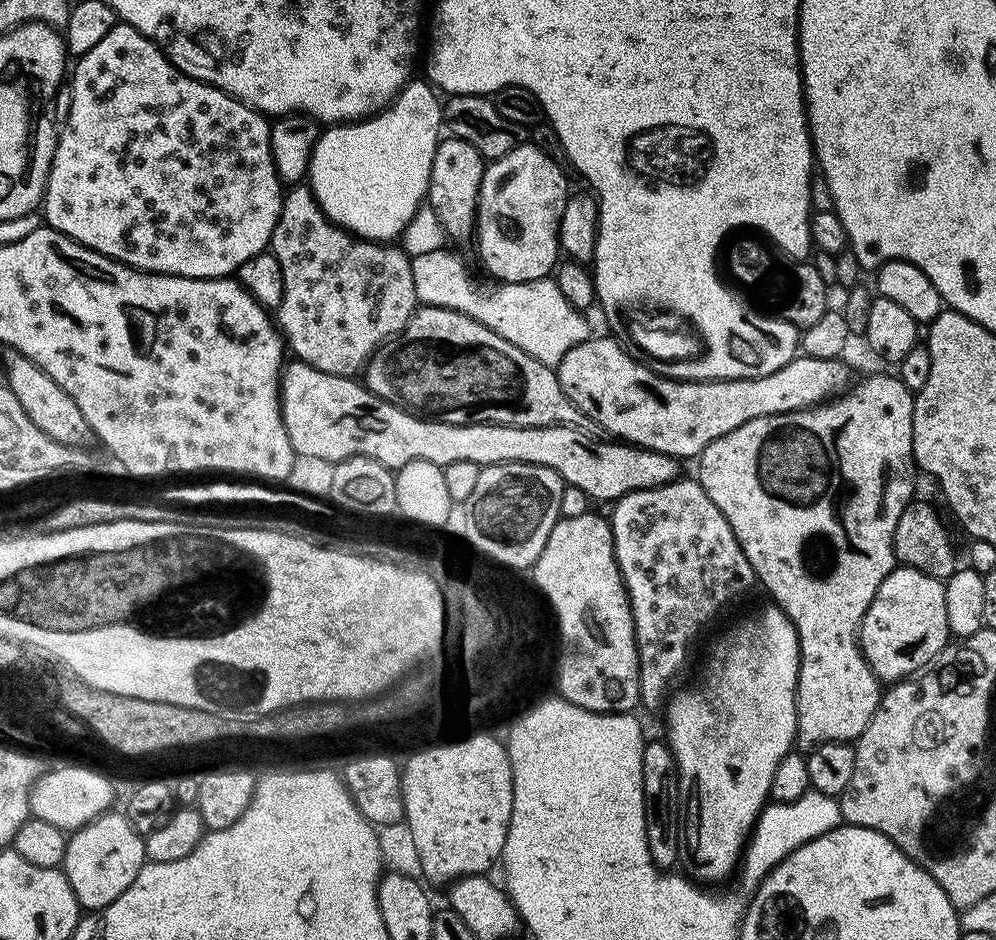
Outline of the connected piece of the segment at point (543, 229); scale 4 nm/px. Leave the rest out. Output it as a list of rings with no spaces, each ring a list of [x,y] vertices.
[[[531,142],[519,144],[510,154],[491,161],[485,167],[482,186],[476,207],[476,231],[474,245],[484,268],[493,276],[494,281],[505,284],[534,282],[553,275],[557,267],[560,250],[560,219],[570,195],[568,180],[564,172]]]

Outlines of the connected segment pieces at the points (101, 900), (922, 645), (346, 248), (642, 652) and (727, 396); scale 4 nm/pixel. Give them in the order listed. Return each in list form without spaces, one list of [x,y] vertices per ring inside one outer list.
[[[109,810],[85,828],[77,828],[68,836],[62,870],[74,890],[81,909],[92,914],[104,911],[114,898],[130,890],[130,882],[138,878],[146,863],[144,837],[134,830],[123,811]]]
[[[897,566],[878,586],[876,597],[870,602],[860,623],[860,653],[885,685],[891,686],[909,679],[931,665],[937,654],[949,643],[950,633],[946,622],[946,590],[944,581],[930,578],[913,568]]]
[[[307,183],[291,185],[283,193],[278,222],[274,226],[270,251],[274,258],[278,258],[278,266],[282,266],[282,302],[274,309],[274,320],[283,333],[284,343],[287,351],[295,359],[306,362],[326,374],[335,376],[350,376],[353,378],[361,375],[362,369],[372,359],[377,348],[385,342],[391,341],[399,336],[400,331],[408,325],[412,313],[418,307],[418,301],[414,294],[414,270],[412,269],[412,257],[404,251],[403,247],[397,246],[392,242],[377,242],[375,240],[361,240],[360,237],[347,232],[345,228],[340,228],[337,224],[324,217],[324,212],[316,204],[316,199],[311,187]]]
[[[677,478],[671,480],[669,484],[663,484],[662,486],[627,492],[624,497],[611,505],[612,516],[610,515],[610,523],[612,526],[614,554],[618,562],[618,570],[624,579],[624,588],[628,592],[628,601],[630,602],[632,621],[634,622],[634,634],[636,635],[638,662],[640,663],[639,707],[641,709],[645,708],[648,712],[656,712],[659,708],[661,711],[661,709],[665,707],[666,701],[670,696],[670,691],[668,692],[668,683],[683,670],[684,663],[688,660],[688,651],[691,650],[692,643],[694,643],[695,640],[735,602],[735,600],[742,599],[743,596],[751,590],[752,584],[754,588],[754,585],[757,583],[754,570],[750,566],[750,562],[746,558],[746,554],[742,550],[742,546],[734,534],[730,522],[726,522],[726,514],[722,514],[722,510],[718,510],[718,506],[714,506],[714,502],[710,502],[710,494],[706,494],[706,490],[700,485],[699,479],[684,479],[685,478]]]
[[[611,335],[595,336],[569,350],[555,369],[562,390],[572,400],[575,408],[582,410],[601,429],[605,428],[609,437],[634,444],[637,448],[649,448],[677,458],[699,457],[706,446],[710,446],[710,442],[730,434],[730,430],[738,430],[738,426],[754,418],[814,408],[843,393],[854,380],[854,375],[844,365],[843,359],[827,360],[797,354],[790,362],[786,362],[786,366],[774,370],[774,374],[766,374],[753,380],[693,380],[690,385],[676,385],[669,376],[659,376],[652,371],[633,353],[632,357],[627,352],[629,349],[619,339]]]

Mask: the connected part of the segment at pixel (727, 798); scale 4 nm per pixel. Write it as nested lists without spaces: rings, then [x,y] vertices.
[[[769,606],[761,610],[757,616],[736,624],[716,645],[712,648],[712,661],[704,672],[697,688],[688,688],[671,697],[666,704],[668,712],[668,736],[666,743],[672,749],[676,765],[678,766],[678,778],[680,779],[680,803],[682,805],[682,864],[685,864],[687,875],[693,881],[703,882],[712,886],[715,880],[724,880],[728,875],[737,871],[743,857],[752,829],[756,827],[756,819],[764,805],[769,803],[772,795],[772,783],[774,782],[774,770],[778,770],[778,762],[786,758],[786,754],[793,751],[796,744],[796,683],[798,682],[798,670],[800,669],[800,643],[796,628],[790,622],[786,613],[778,607]]]

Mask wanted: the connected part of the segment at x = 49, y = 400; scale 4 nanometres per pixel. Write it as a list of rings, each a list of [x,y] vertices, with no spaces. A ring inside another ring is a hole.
[[[11,350],[5,353],[4,372],[8,375],[7,388],[21,402],[30,422],[34,422],[38,429],[54,438],[55,442],[65,443],[70,447],[87,445],[87,440],[90,440],[90,429],[82,410],[78,410],[78,402],[74,402],[74,398],[70,398],[70,394],[66,394],[66,390],[62,390],[62,386],[58,386],[54,378],[50,378],[50,374],[46,374],[38,365],[30,362],[30,358]]]

